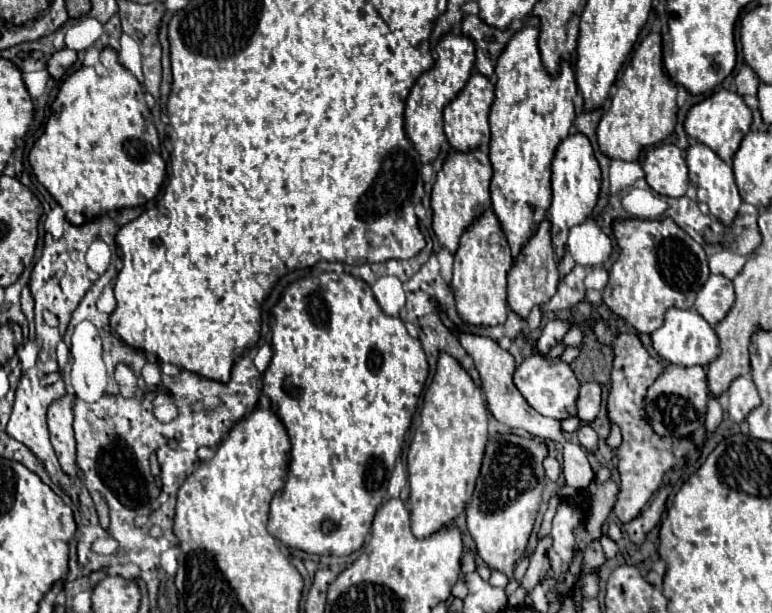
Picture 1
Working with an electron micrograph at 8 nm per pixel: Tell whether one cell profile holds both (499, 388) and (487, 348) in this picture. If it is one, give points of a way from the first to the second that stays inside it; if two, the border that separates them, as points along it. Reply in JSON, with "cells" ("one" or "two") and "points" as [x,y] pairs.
{"cells":"one","points":[[484,369]]}

